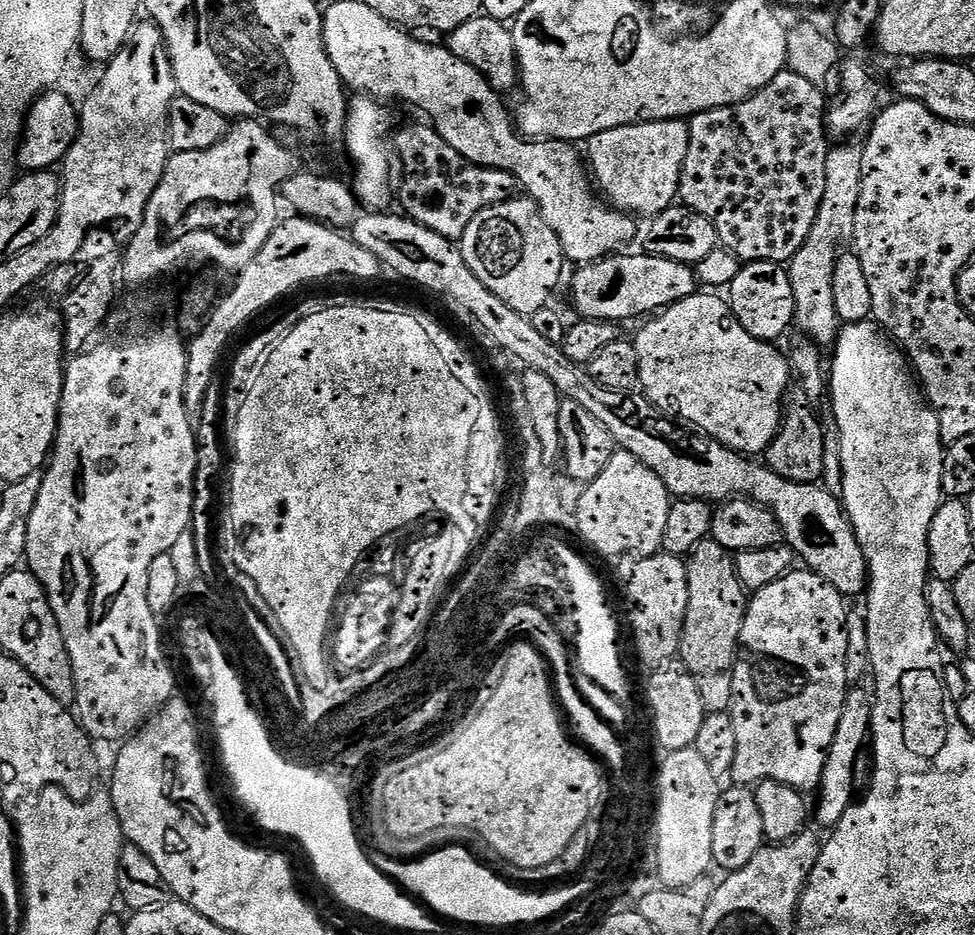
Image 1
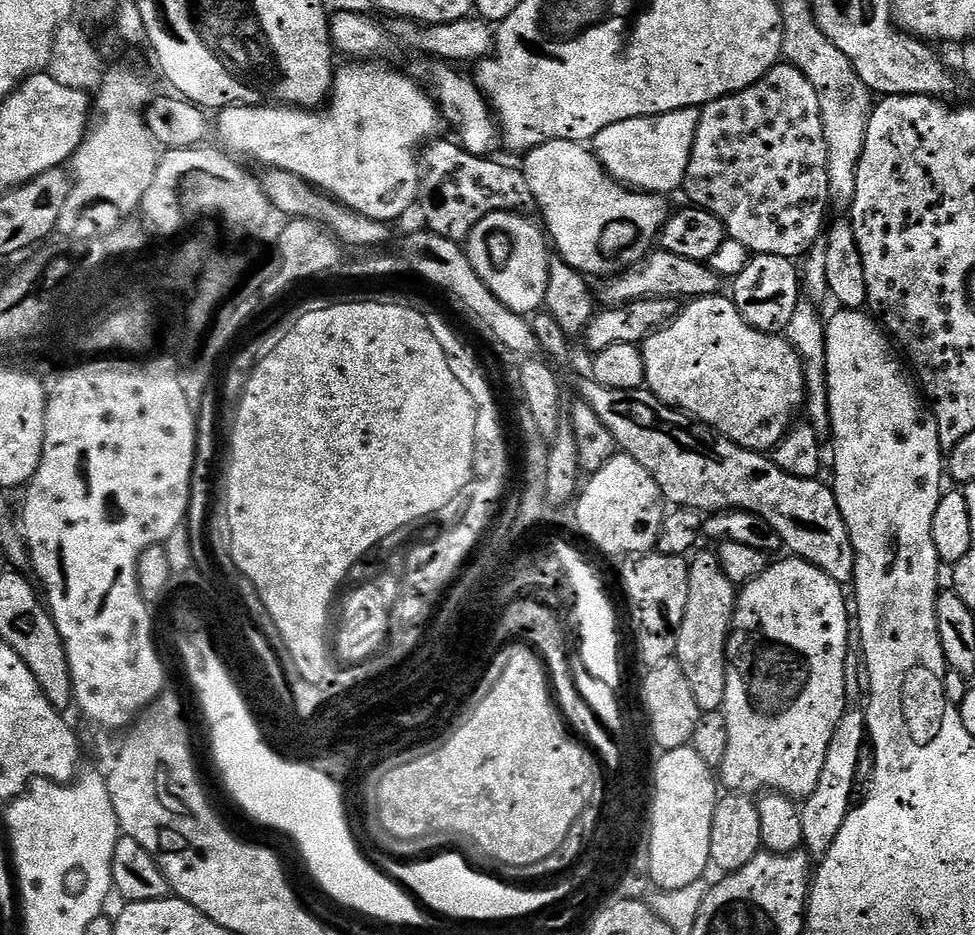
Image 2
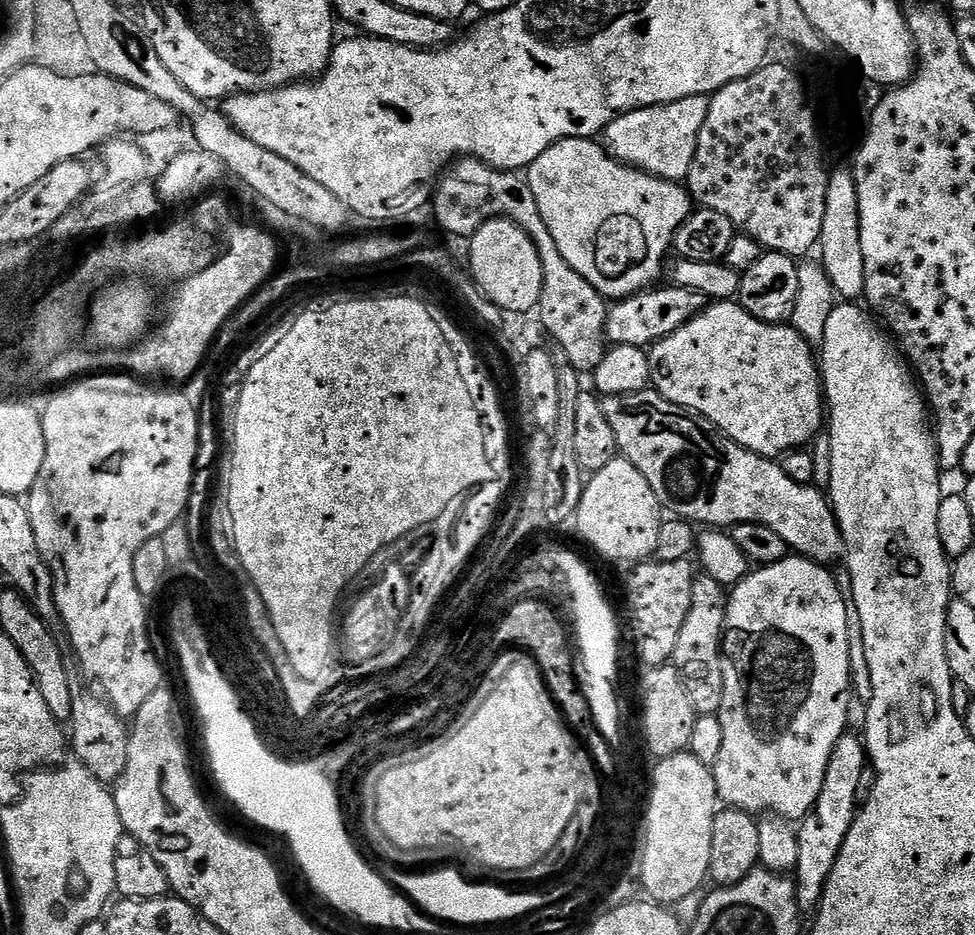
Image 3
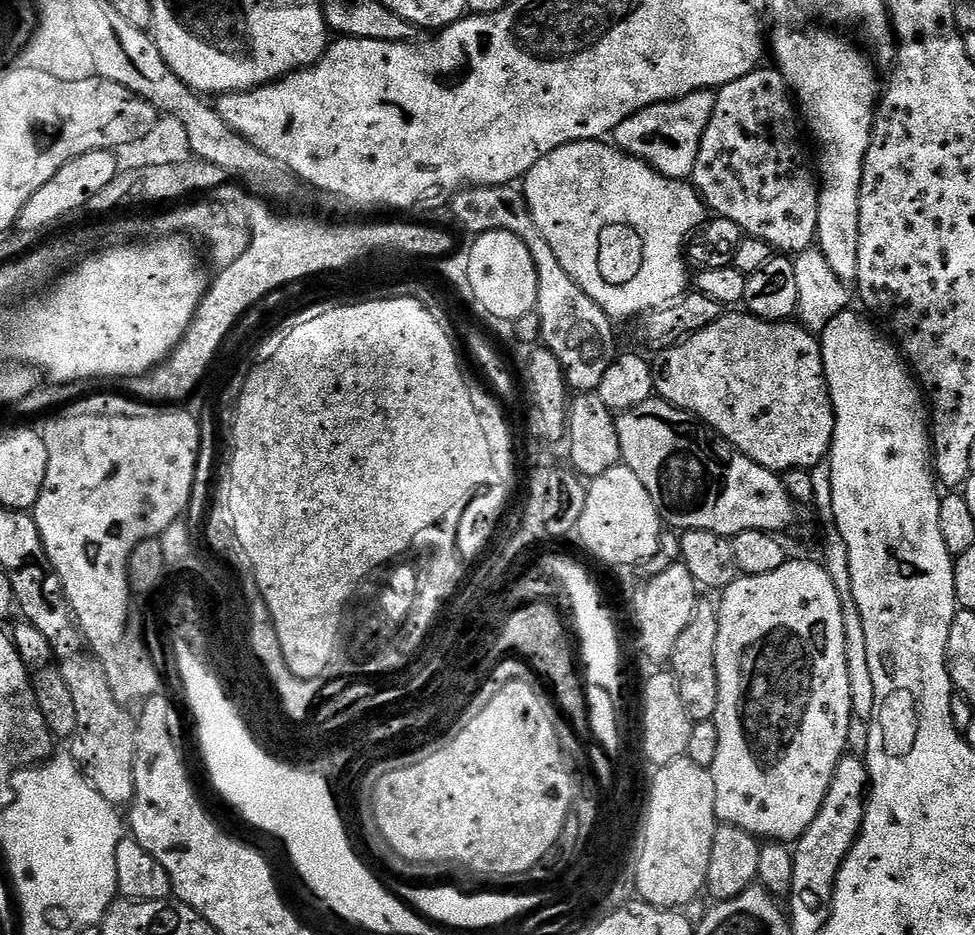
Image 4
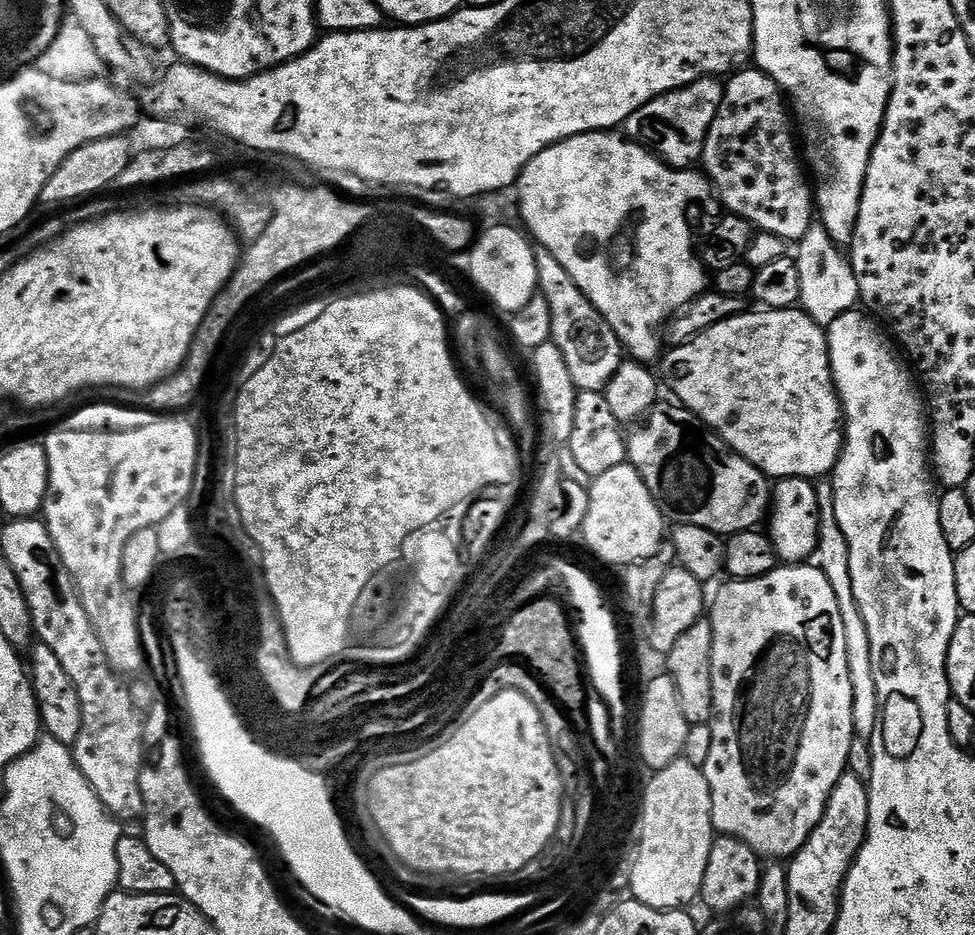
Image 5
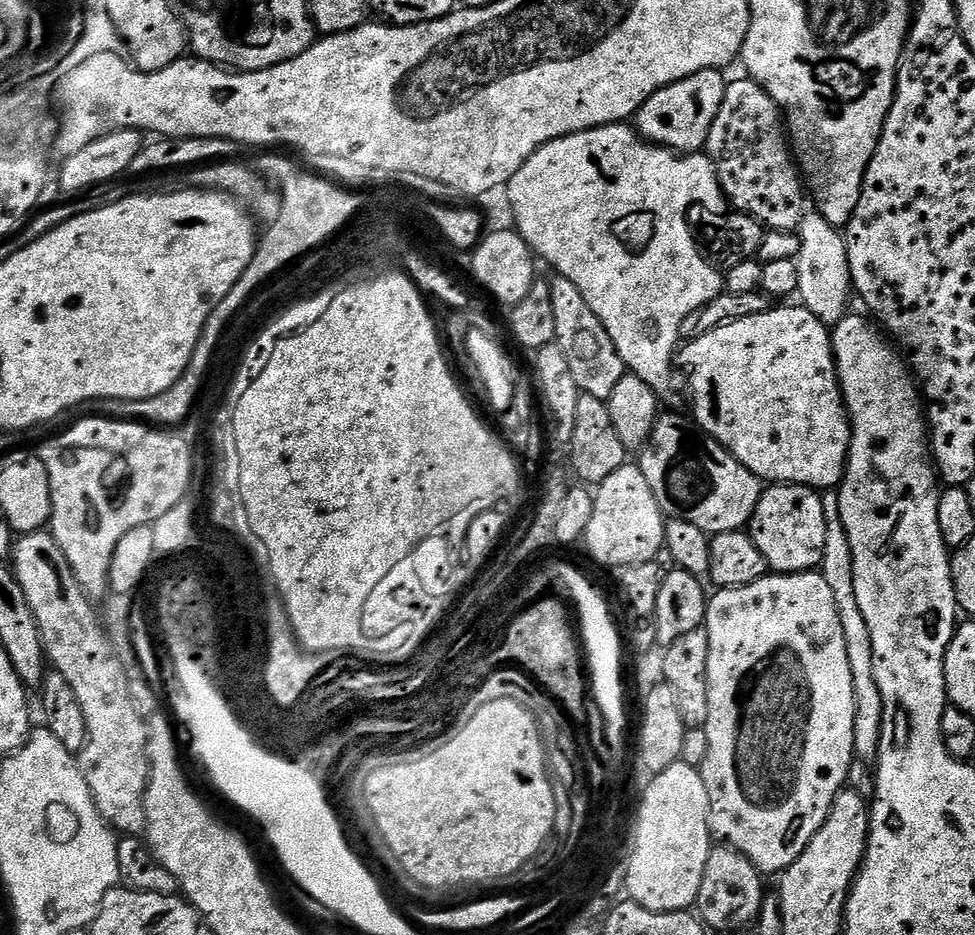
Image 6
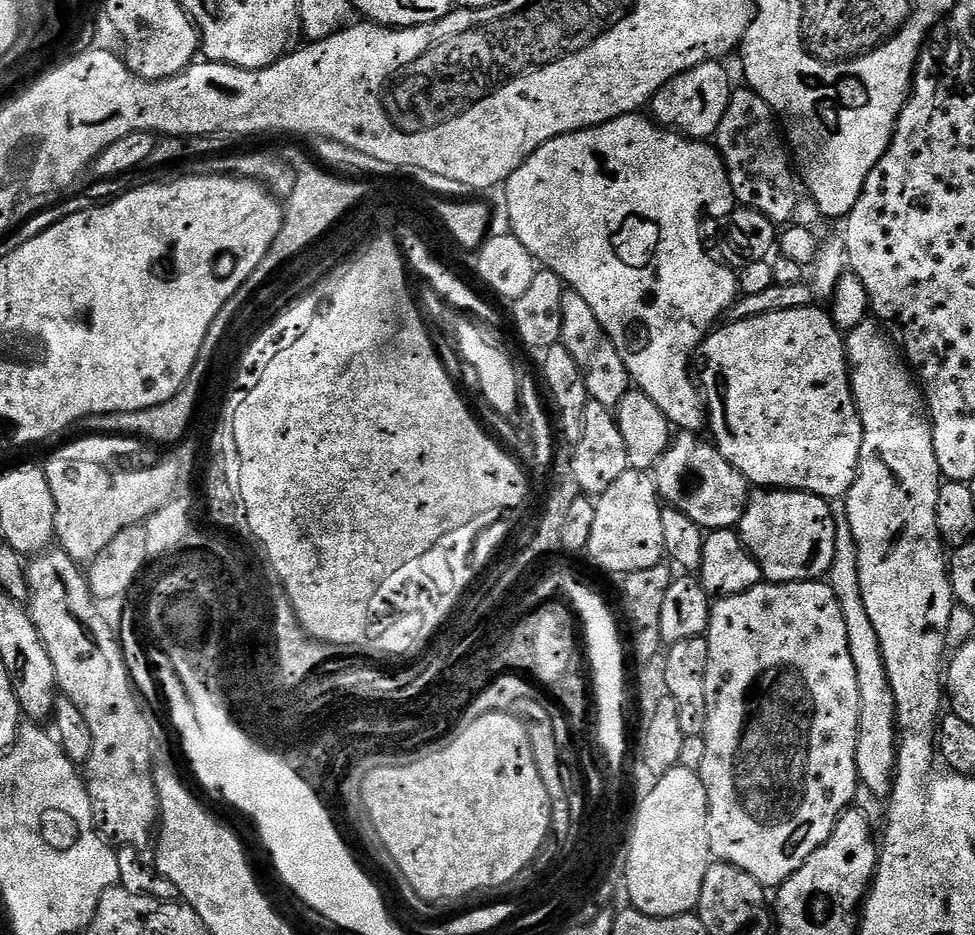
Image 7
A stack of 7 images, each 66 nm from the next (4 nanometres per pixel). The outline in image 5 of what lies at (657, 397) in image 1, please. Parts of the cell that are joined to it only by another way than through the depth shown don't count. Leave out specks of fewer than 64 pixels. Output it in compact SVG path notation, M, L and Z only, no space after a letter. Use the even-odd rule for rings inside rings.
M799 307L755 311L745 310L741 316L710 326L710 330L682 346L668 348L659 361L659 379L668 383L683 407L689 408L765 476L773 481L786 478L819 481L835 468L844 449L844 410L832 381L825 329Z

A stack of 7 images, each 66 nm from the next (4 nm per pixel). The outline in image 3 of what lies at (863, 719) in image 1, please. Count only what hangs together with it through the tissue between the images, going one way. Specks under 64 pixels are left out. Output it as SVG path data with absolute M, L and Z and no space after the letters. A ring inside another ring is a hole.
M846 734L834 746L834 754L830 754L830 766L826 766L826 778L822 782L822 794L818 794L816 807L804 817L799 825L800 853L798 866L794 873L796 882L796 902L801 909L819 909L820 900L824 896L824 883L834 870L834 862L844 845L846 834L856 820L858 800L856 791L864 780L864 764L866 768L866 744L852 734Z

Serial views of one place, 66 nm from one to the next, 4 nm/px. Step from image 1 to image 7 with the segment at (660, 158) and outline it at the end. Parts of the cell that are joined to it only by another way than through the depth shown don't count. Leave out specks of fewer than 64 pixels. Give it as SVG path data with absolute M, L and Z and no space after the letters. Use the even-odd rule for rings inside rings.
M707 60L706 63L694 66L681 76L675 76L670 82L666 82L666 86L662 86L662 90L658 90L652 97L651 119L694 140L707 141L715 137L718 122L722 120L722 114L726 112L726 106L734 91L734 84L728 81L728 72L722 65L723 63L715 60Z

